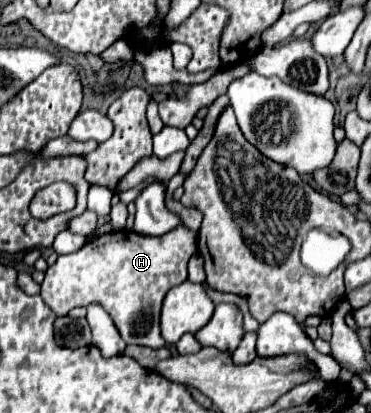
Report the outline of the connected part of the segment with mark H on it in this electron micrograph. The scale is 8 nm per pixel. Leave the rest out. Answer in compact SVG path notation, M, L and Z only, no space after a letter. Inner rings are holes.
M179 226L163 236L143 236L133 230L107 232L87 240L87 244L81 250L67 256L59 256L55 266L47 268L45 280L41 282L41 296L57 316L67 316L69 310L77 306L89 306L97 302L111 316L121 338L127 344L161 348L165 346L165 340L159 332L161 304L169 288L179 286L187 280L187 262L193 252L197 252L197 234L185 226Z

